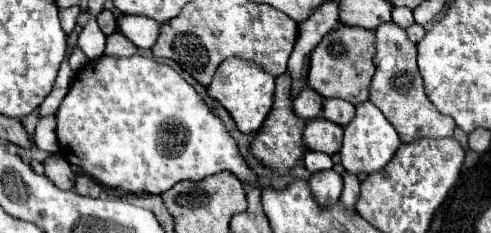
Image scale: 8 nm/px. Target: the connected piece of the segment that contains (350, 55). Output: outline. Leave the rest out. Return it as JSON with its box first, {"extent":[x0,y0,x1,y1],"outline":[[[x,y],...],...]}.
{"extent":[307,24,375,104],"outline":[[[339,24],[333,28],[317,48],[311,52],[311,68],[307,76],[307,86],[319,92],[323,98],[341,98],[351,104],[361,104],[369,98],[369,82],[375,72],[371,62],[375,54],[375,34],[365,28],[351,28]]]}

